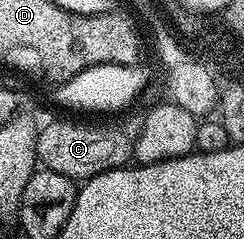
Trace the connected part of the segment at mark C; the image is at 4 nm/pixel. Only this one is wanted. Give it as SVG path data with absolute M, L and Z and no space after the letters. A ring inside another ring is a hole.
M49 121L37 131L37 159L44 168L59 171L67 175L74 183L84 183L90 177L99 175L108 169L119 169L133 161L133 141L121 129L112 129L109 125L80 125L77 121Z

